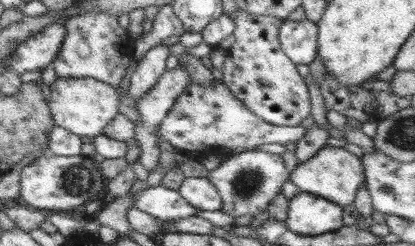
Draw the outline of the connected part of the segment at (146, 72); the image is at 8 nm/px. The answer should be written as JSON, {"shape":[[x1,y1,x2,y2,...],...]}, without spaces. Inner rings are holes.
{"shape":[[159,43,138,61,137,67,131,74,129,92,127,92,130,104,141,100,143,94,149,88,153,88,155,82,165,72,168,55,171,55,168,46,163,46]]}

